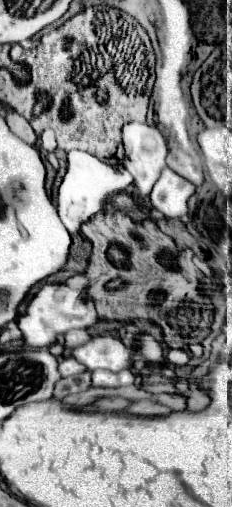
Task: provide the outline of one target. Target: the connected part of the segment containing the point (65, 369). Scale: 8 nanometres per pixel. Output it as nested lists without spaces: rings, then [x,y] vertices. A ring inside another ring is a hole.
[[[64,357],[60,359],[60,367],[58,367],[60,375],[62,377],[70,377],[70,375],[78,375],[78,373],[84,373],[86,367],[82,363],[78,363],[74,357]]]

